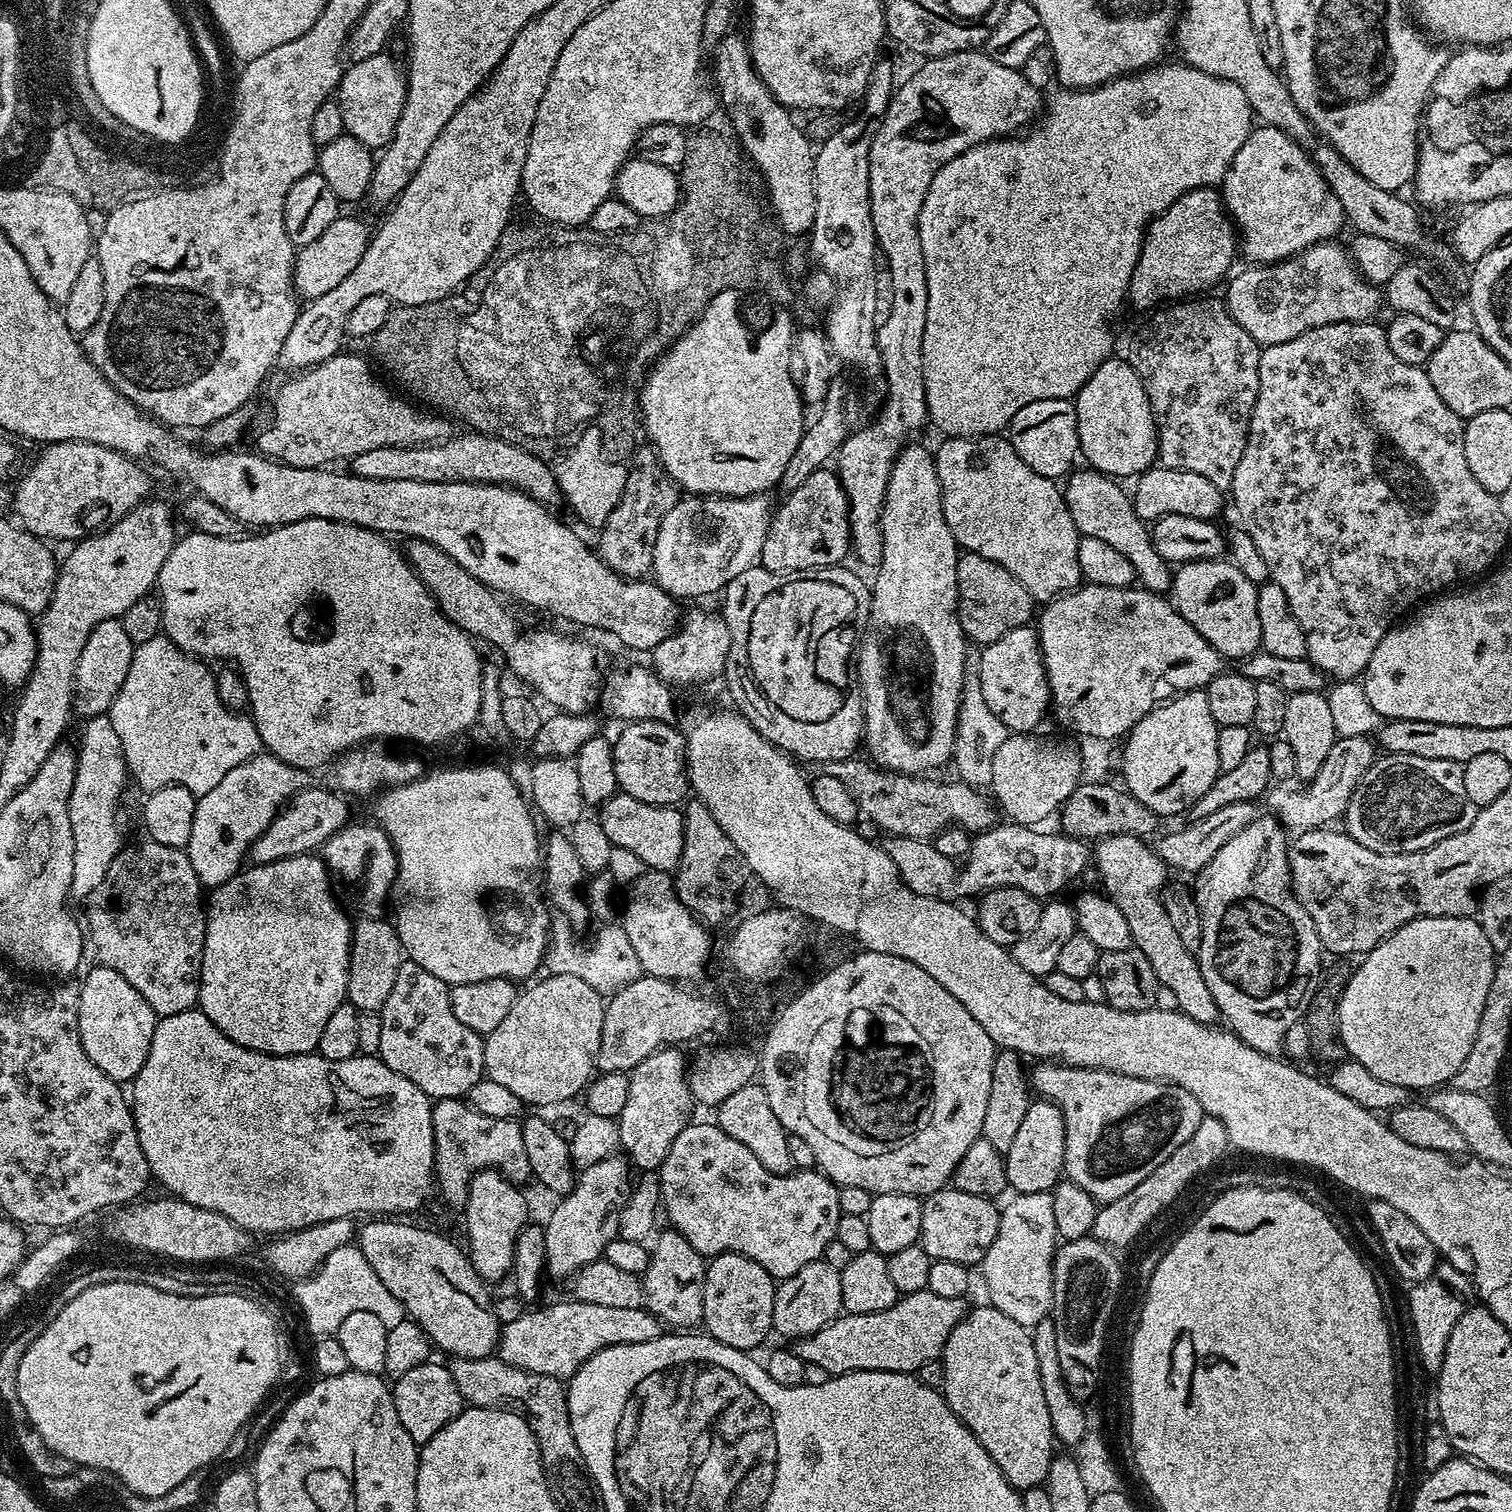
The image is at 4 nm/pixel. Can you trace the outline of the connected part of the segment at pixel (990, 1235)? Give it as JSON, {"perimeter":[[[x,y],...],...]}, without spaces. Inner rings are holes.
{"perimeter":[[[945,1186],[922,1200],[922,1230],[918,1241],[933,1260],[958,1262],[965,1266],[979,1265],[986,1250],[998,1234],[1000,1208],[989,1197],[966,1194],[962,1190]]]}

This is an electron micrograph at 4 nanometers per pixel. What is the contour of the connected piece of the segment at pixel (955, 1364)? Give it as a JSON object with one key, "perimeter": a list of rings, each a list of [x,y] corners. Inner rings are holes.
{"perimeter":[[[973,1307],[954,1326],[942,1359],[946,1370],[942,1391],[950,1410],[982,1442],[1013,1488],[1041,1487],[1054,1457],[1054,1437],[1029,1329],[997,1308]]]}

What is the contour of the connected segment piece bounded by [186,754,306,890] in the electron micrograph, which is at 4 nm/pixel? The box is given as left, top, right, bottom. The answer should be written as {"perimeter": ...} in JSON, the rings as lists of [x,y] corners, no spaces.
{"perimeter":[[[261,754],[234,766],[210,794],[199,797],[186,849],[190,866],[205,889],[218,887],[241,871],[252,844],[296,793],[306,787],[305,769],[295,768],[271,754]]]}

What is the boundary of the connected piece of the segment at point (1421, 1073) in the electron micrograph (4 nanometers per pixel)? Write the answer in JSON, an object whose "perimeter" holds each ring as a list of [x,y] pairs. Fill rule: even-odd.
{"perimeter":[[[1423,916],[1402,925],[1390,938],[1386,938],[1377,948],[1370,950],[1355,965],[1346,990],[1340,995],[1336,1010],[1336,1021],[1340,1023],[1340,1042],[1343,1051],[1351,1059],[1357,1060],[1374,1078],[1382,1082],[1390,1082],[1398,1086],[1406,1086],[1413,1090],[1436,1090],[1447,1085],[1454,1074],[1466,1062],[1466,1054],[1474,1046],[1474,1038],[1478,1034],[1478,1022],[1482,1018],[1482,1006],[1486,1006],[1486,994],[1490,994],[1490,982],[1494,982],[1494,970],[1498,953],[1490,946],[1490,938],[1486,938],[1486,930],[1482,930],[1479,919],[1472,916]]]}

